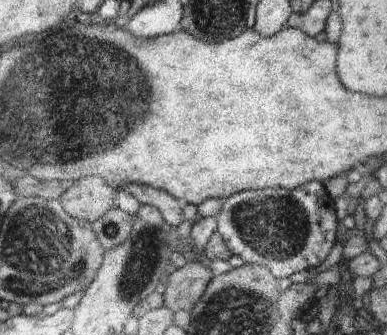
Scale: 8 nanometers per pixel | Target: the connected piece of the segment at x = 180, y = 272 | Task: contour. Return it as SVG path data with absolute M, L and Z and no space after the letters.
M200 262L174 269L166 282L165 306L175 313L181 310L191 312L204 297L214 275L209 267Z

